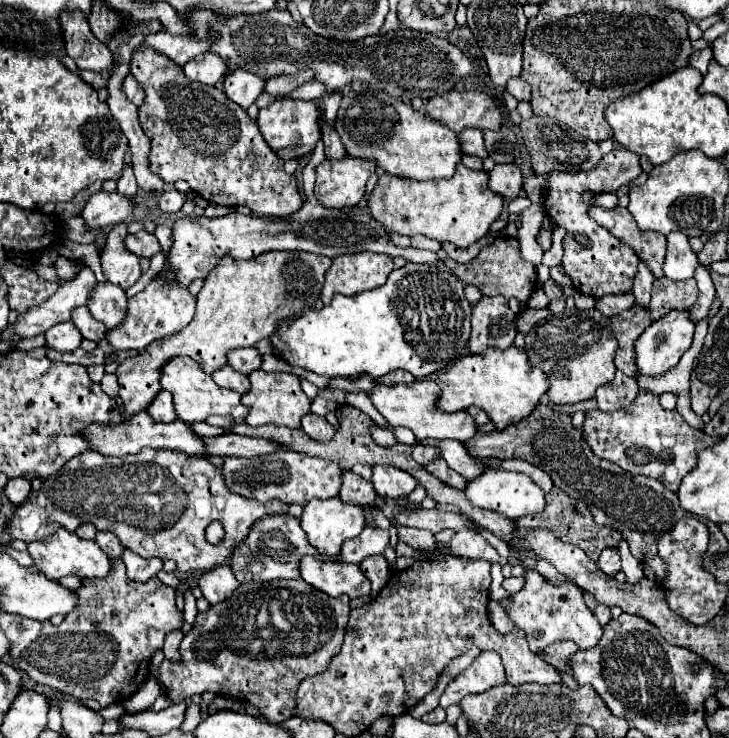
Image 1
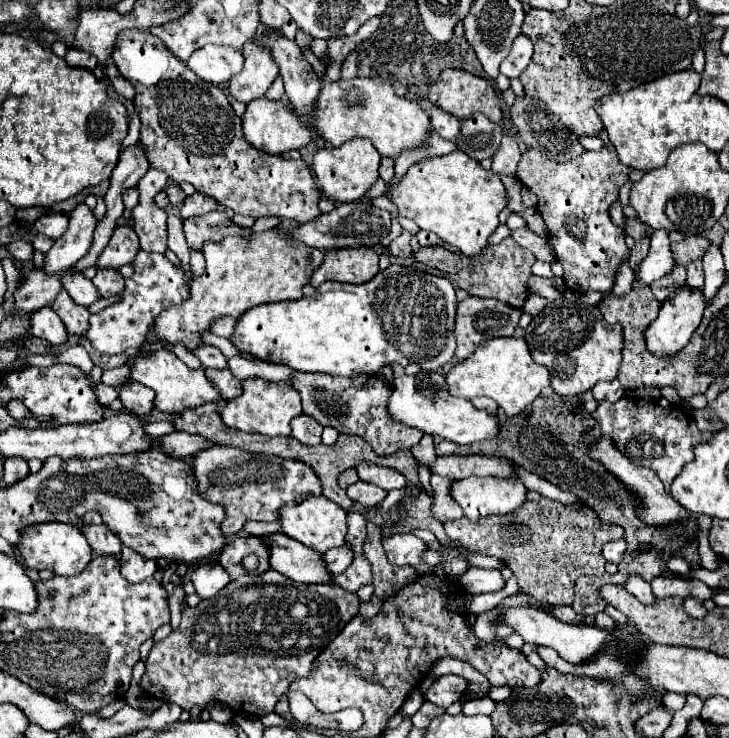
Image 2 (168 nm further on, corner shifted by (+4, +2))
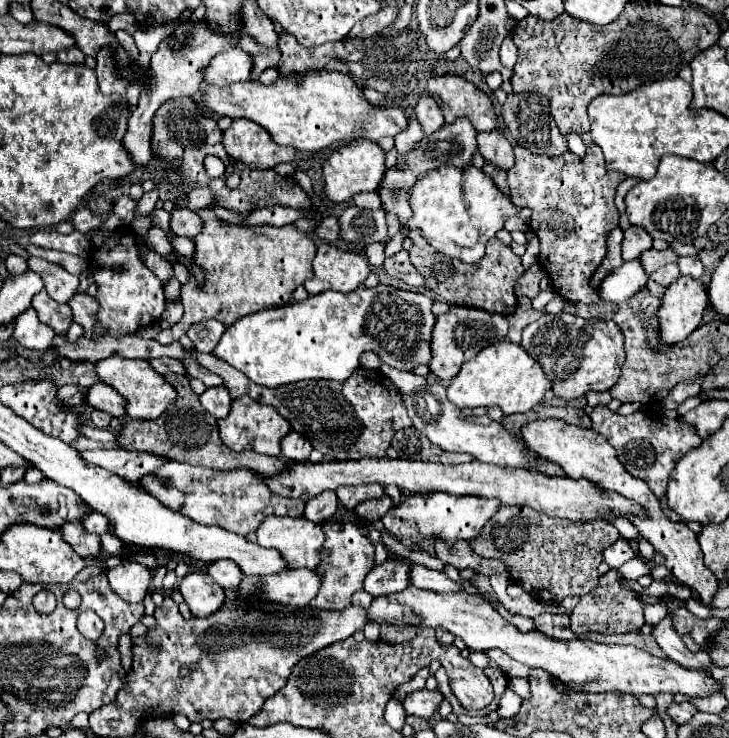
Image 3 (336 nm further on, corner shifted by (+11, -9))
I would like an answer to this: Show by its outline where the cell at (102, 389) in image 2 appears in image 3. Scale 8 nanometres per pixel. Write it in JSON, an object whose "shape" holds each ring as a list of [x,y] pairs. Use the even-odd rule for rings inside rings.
{"shape":[[[91,411],[91,423],[99,429],[109,429],[109,423],[111,423],[111,415],[109,413],[103,413],[103,411]]]}

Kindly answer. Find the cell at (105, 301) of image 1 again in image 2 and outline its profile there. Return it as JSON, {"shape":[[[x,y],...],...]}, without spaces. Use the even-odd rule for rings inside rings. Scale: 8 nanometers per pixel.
{"shape":[[[72,272],[72,274],[66,274],[66,280],[64,280],[64,290],[74,298],[76,304],[82,304],[82,306],[90,306],[94,304],[96,300],[100,300],[100,292],[98,288],[92,284],[92,280],[88,280],[84,274],[80,272]]]}

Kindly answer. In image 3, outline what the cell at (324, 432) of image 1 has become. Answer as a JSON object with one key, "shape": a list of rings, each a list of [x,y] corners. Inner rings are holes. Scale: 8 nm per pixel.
{"shape":[[[291,431],[289,435],[285,435],[285,439],[281,441],[281,455],[285,459],[291,459],[291,461],[309,459],[311,451],[313,451],[311,443],[303,435],[299,435],[295,431]]]}

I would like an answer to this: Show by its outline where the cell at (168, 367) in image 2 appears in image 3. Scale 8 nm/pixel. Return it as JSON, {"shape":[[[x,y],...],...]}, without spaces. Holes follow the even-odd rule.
{"shape":[[[111,355],[95,363],[95,373],[99,381],[113,387],[125,399],[125,415],[131,419],[157,419],[165,411],[165,407],[177,397],[173,387],[165,383],[163,375],[153,371],[151,365],[143,359],[125,359],[119,355]]]}

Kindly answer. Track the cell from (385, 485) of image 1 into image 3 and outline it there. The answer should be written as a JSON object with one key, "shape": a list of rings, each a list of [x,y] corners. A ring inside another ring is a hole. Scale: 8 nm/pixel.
{"shape":[[[369,483],[369,485],[361,485],[361,487],[341,487],[341,491],[335,491],[335,493],[345,509],[355,509],[359,503],[363,503],[367,499],[381,497],[383,487],[377,483]]]}

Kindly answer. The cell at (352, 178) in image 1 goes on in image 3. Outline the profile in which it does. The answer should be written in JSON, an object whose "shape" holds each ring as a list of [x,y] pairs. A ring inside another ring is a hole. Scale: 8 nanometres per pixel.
{"shape":[[[357,139],[349,145],[339,145],[333,155],[323,163],[323,175],[325,175],[325,195],[335,201],[349,201],[355,193],[361,191],[375,191],[381,183],[385,173],[385,151],[369,141],[369,139]]]}

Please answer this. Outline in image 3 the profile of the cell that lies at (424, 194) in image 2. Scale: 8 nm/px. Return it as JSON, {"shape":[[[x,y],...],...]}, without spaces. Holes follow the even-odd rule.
{"shape":[[[445,165],[437,171],[421,175],[411,189],[411,207],[413,219],[407,223],[407,229],[419,227],[421,235],[437,251],[463,263],[481,261],[485,255],[485,243],[505,227],[509,217],[519,213],[519,207],[513,205],[493,179],[475,165],[463,169]]]}

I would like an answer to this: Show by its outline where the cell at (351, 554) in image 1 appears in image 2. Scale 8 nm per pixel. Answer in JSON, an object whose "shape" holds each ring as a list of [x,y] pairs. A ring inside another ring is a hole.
{"shape":[[[348,544],[344,546],[338,546],[338,548],[332,548],[328,554],[324,554],[324,562],[328,564],[328,570],[332,574],[340,574],[344,572],[354,560],[354,552]]]}

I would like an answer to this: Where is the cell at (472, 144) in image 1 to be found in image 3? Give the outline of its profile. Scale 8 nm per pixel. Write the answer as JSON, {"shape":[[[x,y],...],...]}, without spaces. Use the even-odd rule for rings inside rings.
{"shape":[[[427,93],[419,95],[417,105],[415,105],[415,115],[417,115],[417,119],[419,119],[419,123],[421,123],[423,131],[425,131],[425,135],[431,135],[433,131],[437,131],[437,129],[445,123],[445,121],[443,121],[441,107],[439,107],[437,101],[435,101],[431,95],[427,95]]]}

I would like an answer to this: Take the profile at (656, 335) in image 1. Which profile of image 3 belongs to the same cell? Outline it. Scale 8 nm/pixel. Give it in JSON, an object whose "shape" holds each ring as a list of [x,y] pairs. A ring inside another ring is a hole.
{"shape":[[[679,277],[673,281],[659,307],[661,343],[679,343],[701,325],[707,307],[707,291],[701,279]]]}

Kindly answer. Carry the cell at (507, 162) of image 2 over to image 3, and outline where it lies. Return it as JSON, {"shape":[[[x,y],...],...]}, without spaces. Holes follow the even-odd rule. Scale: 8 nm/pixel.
{"shape":[[[499,131],[477,133],[477,147],[479,147],[479,153],[485,159],[489,159],[495,167],[501,167],[501,169],[513,167],[513,149],[503,133]]]}

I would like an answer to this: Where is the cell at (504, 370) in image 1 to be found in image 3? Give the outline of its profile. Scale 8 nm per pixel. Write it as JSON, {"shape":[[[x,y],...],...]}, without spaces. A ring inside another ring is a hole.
{"shape":[[[503,339],[495,345],[483,349],[477,357],[467,361],[459,375],[447,387],[447,397],[457,407],[493,407],[499,405],[505,415],[511,413],[527,413],[537,403],[543,401],[543,395],[551,389],[551,381],[543,373],[541,363],[527,355],[527,351]]]}

